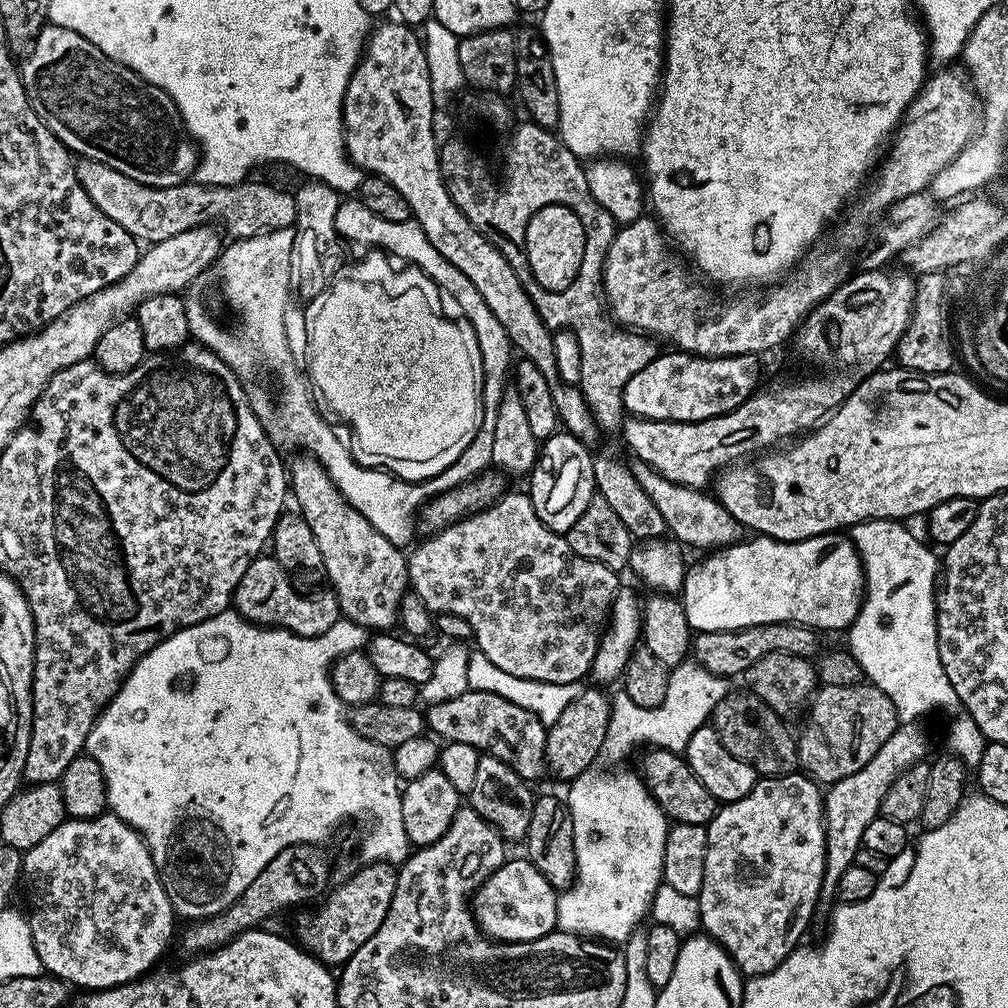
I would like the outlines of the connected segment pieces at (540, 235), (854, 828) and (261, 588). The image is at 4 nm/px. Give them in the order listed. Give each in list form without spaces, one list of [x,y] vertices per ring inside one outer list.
[[[548,202],[550,206],[542,206],[542,210],[536,210],[536,216],[528,218],[528,224],[522,232],[522,252],[528,254],[526,270],[532,270],[530,278],[538,278],[534,284],[544,284],[544,290],[556,296],[564,296],[566,292],[574,290],[574,276],[578,268],[582,266],[582,228],[576,220],[574,212],[562,204],[562,202]]]
[[[904,722],[897,727],[895,732],[886,738],[882,750],[857,770],[850,774],[850,778],[842,778],[834,782],[823,793],[824,798],[824,887],[822,889],[825,897],[832,898],[836,894],[836,883],[842,874],[856,862],[858,850],[864,843],[866,826],[874,822],[874,818],[880,815],[882,798],[886,796],[886,790],[910,766],[921,763],[928,752],[928,736],[920,729],[921,725],[916,722]]]
[[[261,554],[250,562],[246,574],[242,574],[242,582],[238,582],[236,587],[234,608],[243,620],[249,620],[251,624],[284,628],[296,636],[326,634],[330,626],[334,626],[342,619],[340,603],[335,592],[331,590],[319,590],[311,594],[299,592],[291,584],[291,578],[286,570],[272,554]]]

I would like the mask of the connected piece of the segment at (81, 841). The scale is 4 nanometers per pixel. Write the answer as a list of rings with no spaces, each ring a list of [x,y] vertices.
[[[113,814],[96,816],[92,820],[65,819],[64,823],[50,830],[50,834],[42,838],[42,842],[38,842],[33,848],[23,853],[22,880],[25,885],[28,883],[28,925],[30,934],[34,938],[34,950],[38,950],[38,958],[42,962],[44,972],[57,980],[64,981],[69,986],[77,984],[80,990],[99,990],[113,988],[119,984],[129,984],[131,980],[137,980],[149,970],[155,969],[160,955],[167,950],[168,943],[172,940],[172,927],[178,923],[178,917],[162,886],[160,873],[156,871],[152,854],[144,842],[143,835]]]

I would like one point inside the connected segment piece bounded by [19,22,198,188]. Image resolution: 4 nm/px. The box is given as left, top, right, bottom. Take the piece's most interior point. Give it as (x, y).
(102, 111)

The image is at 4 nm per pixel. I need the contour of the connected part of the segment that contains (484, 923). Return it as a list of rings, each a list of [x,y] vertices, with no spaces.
[[[526,858],[505,859],[503,866],[494,870],[490,878],[476,889],[470,907],[476,917],[476,925],[485,937],[512,945],[514,942],[530,942],[557,931],[557,889]]]

